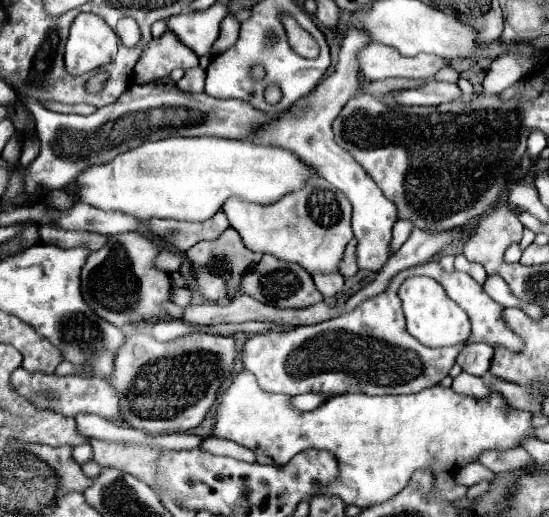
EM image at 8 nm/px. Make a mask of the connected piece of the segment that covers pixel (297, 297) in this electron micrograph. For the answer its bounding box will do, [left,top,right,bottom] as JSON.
[240,254,324,308]

